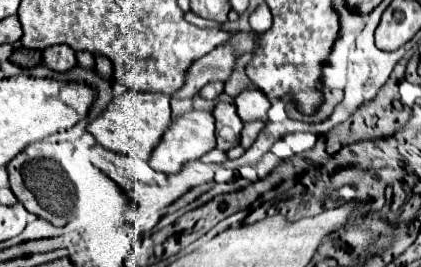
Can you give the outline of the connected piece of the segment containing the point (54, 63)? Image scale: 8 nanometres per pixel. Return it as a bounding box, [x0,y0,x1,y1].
[43,45,77,73]

